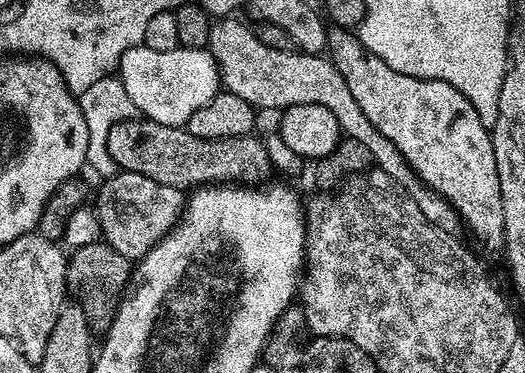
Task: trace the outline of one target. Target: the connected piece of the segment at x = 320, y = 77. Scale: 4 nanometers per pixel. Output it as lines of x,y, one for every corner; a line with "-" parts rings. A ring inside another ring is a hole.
221,16
209,27
208,51
217,62
217,71
221,74
221,85
226,91
247,100
258,111
275,109
282,111
295,104
323,104
339,120
341,133
345,138
354,138
367,148
370,159
376,169
385,175
390,183
396,184
413,203
423,212
425,219
433,226
447,231
458,225
459,219
456,210
443,201
438,194
434,194
424,185
413,169
405,162
405,157
363,116
363,108
351,96
351,88
347,88
347,80
339,72
339,68
328,57
321,54
307,54
296,49
280,50
267,48
263,40
257,38
252,29
248,30
237,16

